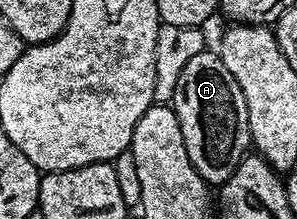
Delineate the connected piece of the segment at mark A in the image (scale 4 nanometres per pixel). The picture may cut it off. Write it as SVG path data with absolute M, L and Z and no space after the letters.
M211 49L197 53L181 70L169 103L179 118L189 161L203 182L221 185L229 181L243 156L248 154L252 142L245 93L241 85L233 81L233 73L225 69L225 61L221 61L221 57Z

